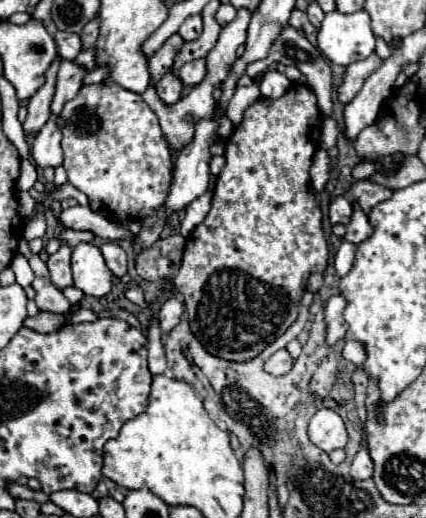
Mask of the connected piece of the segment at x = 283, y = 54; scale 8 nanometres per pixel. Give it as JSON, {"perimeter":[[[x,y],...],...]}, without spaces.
{"perimeter":[[[284,25],[282,31],[280,31],[280,35],[276,37],[274,45],[270,47],[268,57],[262,59],[262,61],[254,61],[254,63],[246,65],[246,73],[248,73],[250,77],[256,77],[256,75],[264,73],[264,71],[266,71],[270,65],[274,65],[274,63],[296,65],[296,67],[308,77],[308,87],[316,93],[320,111],[322,111],[326,117],[332,113],[332,71],[330,71],[330,65],[328,65],[328,61],[322,57],[322,53],[320,53],[314,45],[310,45],[310,41],[304,37],[304,33],[298,33],[294,27]]]}

